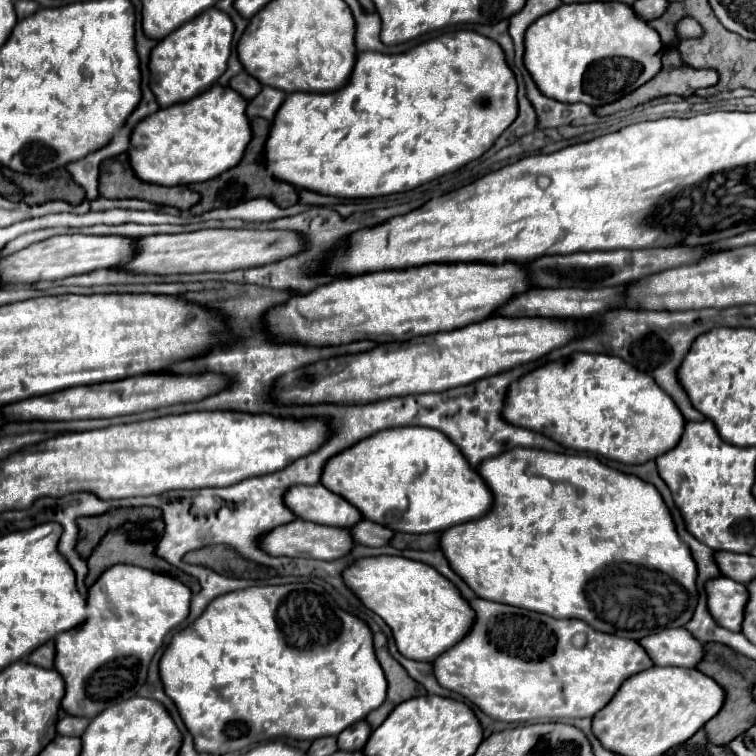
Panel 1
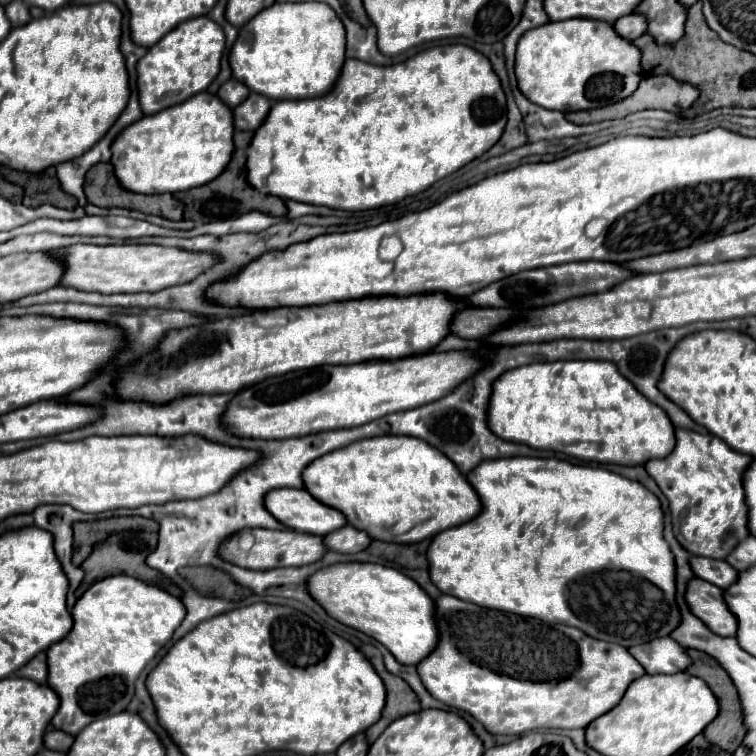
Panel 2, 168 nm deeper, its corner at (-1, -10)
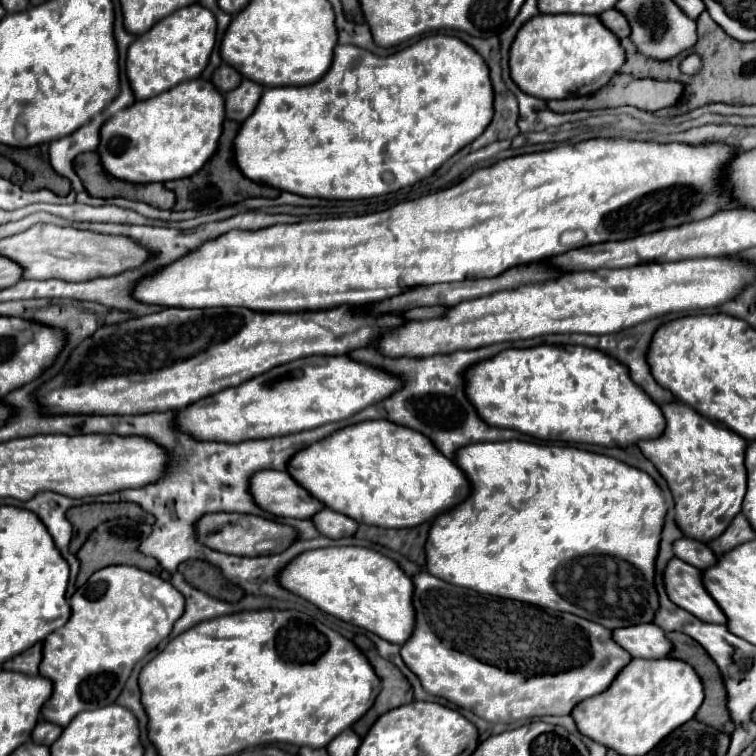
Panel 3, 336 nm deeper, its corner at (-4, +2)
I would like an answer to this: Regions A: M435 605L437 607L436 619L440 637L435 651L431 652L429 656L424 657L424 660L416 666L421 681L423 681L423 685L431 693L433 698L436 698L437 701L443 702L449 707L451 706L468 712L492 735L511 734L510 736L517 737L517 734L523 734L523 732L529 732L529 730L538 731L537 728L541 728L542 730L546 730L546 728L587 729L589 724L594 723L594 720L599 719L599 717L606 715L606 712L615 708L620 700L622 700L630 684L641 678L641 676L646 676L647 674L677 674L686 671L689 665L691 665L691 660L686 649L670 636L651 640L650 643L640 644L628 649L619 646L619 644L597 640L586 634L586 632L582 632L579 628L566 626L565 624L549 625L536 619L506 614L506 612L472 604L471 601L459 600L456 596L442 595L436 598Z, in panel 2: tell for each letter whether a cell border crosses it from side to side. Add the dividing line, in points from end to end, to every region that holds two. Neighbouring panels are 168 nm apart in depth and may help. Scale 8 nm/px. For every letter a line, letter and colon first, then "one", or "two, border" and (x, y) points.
A: two, border (628, 649), (637, 661), (647, 673)

